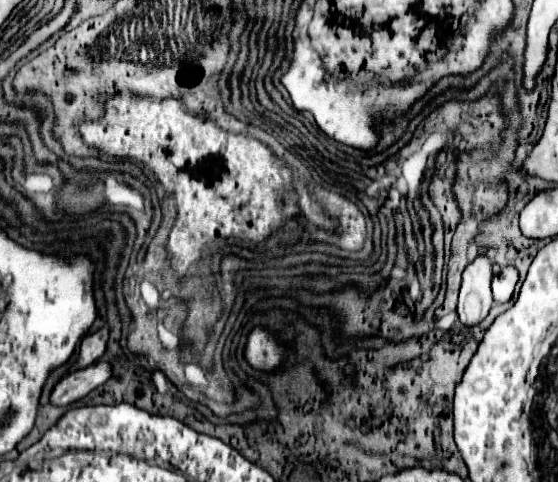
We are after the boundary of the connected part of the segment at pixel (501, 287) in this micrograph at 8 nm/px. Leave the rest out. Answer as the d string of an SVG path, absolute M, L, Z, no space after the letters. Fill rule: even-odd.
M506 266L498 274L494 274L492 278L494 302L508 302L512 298L516 282L518 282L518 270L514 266Z

